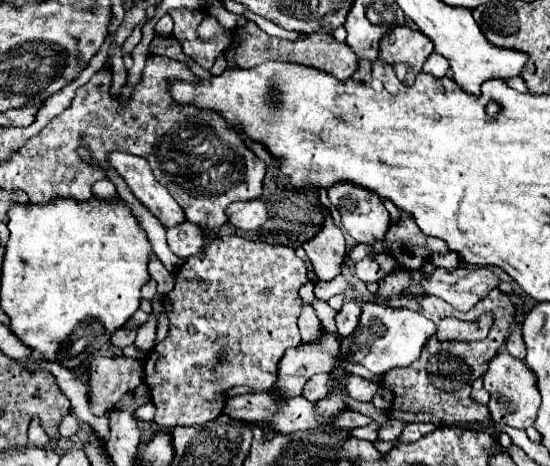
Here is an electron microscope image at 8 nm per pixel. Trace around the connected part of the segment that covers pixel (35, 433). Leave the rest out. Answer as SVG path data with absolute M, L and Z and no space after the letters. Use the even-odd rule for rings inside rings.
M35 419L35 421L31 423L31 427L29 427L29 443L31 443L33 447L41 447L41 449L47 449L49 443L51 443L51 439L47 437L47 433L43 431L43 427L39 425L37 419Z

